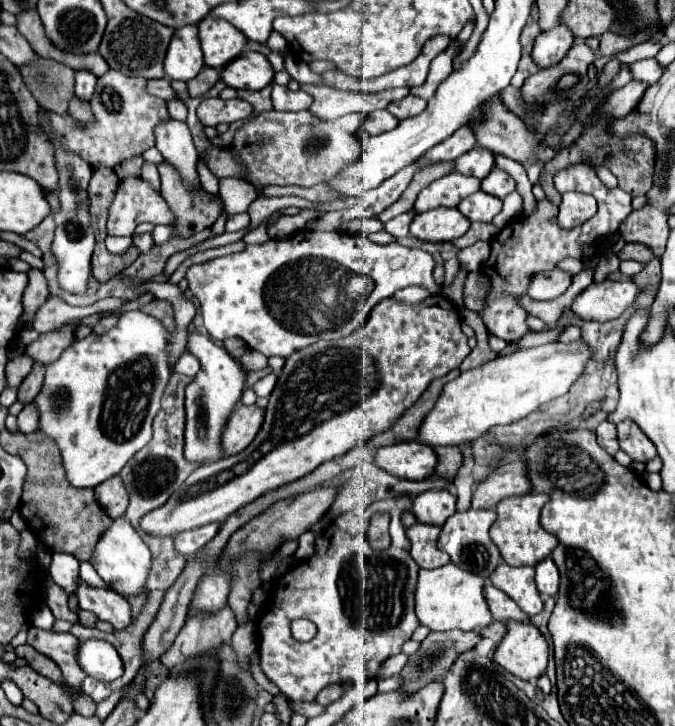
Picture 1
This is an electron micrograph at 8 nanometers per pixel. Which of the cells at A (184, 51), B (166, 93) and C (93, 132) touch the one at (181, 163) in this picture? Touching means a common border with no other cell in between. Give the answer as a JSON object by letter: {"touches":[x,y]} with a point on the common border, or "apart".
{"A":"apart","B":"apart","C":{"touches":[153,129]}}

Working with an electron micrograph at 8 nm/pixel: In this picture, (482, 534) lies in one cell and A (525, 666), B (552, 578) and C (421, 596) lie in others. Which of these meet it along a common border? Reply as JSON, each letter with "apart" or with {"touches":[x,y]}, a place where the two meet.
{"A":"apart","B":"apart","C":{"touches":[467,571]}}

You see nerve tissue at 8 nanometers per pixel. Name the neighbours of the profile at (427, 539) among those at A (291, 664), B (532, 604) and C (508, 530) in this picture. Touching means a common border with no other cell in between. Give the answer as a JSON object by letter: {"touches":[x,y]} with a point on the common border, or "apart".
{"A":{"touches":[410,548]},"B":"apart","C":"apart"}

